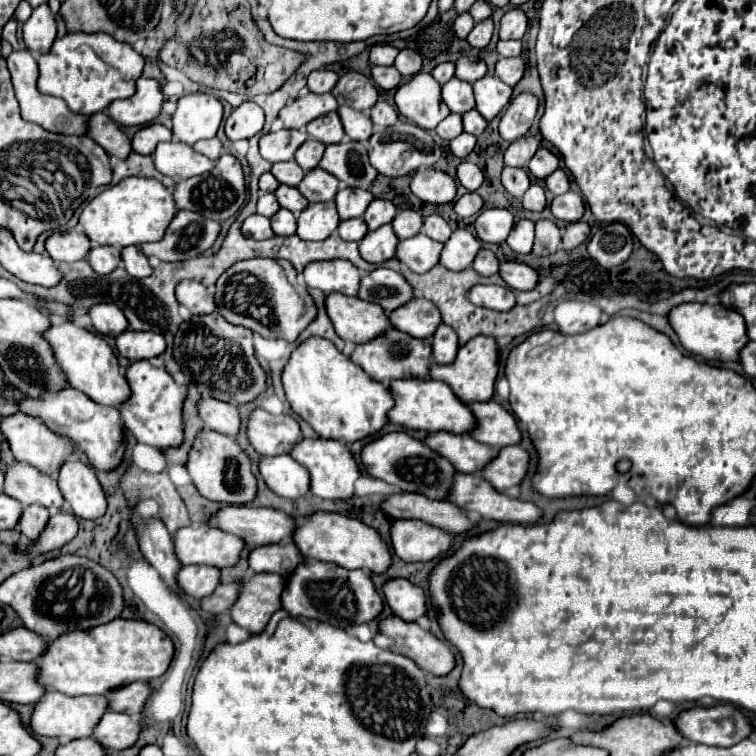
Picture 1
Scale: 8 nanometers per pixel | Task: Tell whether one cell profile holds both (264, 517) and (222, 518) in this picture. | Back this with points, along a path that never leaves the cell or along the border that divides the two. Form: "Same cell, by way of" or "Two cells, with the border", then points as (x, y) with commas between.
Same cell, by way of (243, 513)

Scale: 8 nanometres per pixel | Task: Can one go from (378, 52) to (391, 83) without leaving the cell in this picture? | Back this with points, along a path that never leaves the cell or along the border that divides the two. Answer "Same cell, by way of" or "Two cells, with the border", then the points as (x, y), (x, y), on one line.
Two cells, with the border (372, 66), (393, 65)

